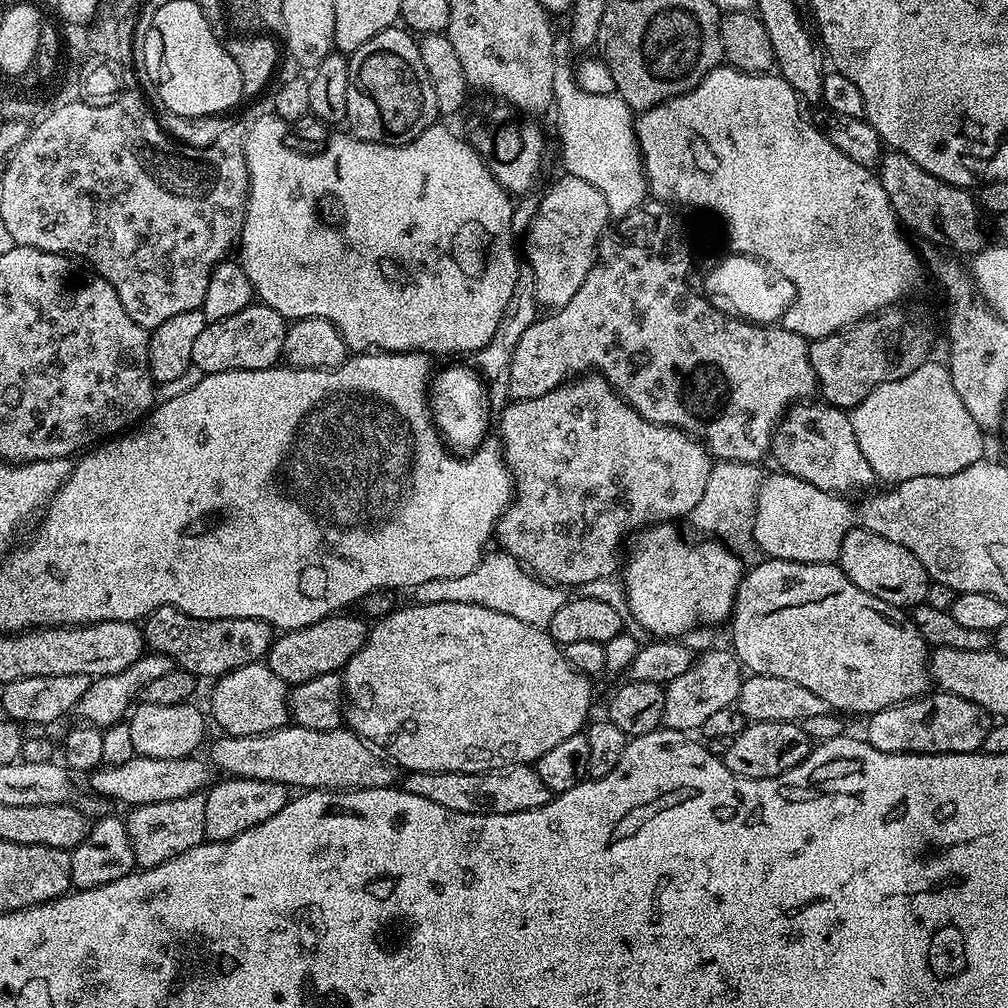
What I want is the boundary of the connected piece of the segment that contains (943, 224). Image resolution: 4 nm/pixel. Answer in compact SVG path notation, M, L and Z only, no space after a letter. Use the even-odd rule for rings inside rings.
M891 150L881 155L878 175L893 212L909 233L917 232L933 245L943 246L956 254L975 254L984 249L986 240L984 228L980 225L982 212L969 189L942 182L942 178L934 178L934 174L926 174L922 166L910 162L910 158L906 158L901 152Z

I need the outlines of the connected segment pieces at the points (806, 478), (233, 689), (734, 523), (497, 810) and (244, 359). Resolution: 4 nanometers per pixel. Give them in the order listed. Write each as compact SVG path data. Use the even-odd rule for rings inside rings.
M801 402L792 405L777 424L772 433L771 459L776 459L775 467L781 472L790 474L794 478L802 478L802 482L810 482L810 486L818 486L818 490L826 490L833 494L848 494L859 488L868 488L877 483L874 470L870 462L866 462L866 454L858 450L858 438L854 438L854 426L851 415L845 409L835 408L832 404L823 402Z
M267 663L242 666L227 672L215 681L212 688L212 716L221 733L230 736L257 736L273 732L289 723L289 685L268 669Z
M733 460L715 461L711 468L709 481L706 482L705 493L699 499L690 521L702 534L724 541L738 554L752 550L752 524L755 520L757 494L764 481L764 473L755 463L738 463Z
M512 764L509 768L494 768L491 772L409 772L402 776L402 787L418 798L427 798L455 812L489 812L490 814L518 814L546 806L553 792L538 778L530 764Z
M254 302L246 310L238 310L222 322L205 323L202 334L194 341L192 368L201 373L229 372L230 370L262 370L281 363L284 339L288 333L286 321L278 310Z

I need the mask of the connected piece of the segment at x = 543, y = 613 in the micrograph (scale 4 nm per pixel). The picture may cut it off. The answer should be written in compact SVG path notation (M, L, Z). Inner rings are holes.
M492 551L474 566L474 570L470 570L470 574L462 574L462 578L433 578L430 582L422 582L422 586L411 589L411 599L417 604L466 602L487 608L494 604L502 614L510 614L510 618L518 618L518 622L547 629L550 618L554 618L564 604L565 589L537 578L508 552ZM492 596L496 596L496 600L492 600Z

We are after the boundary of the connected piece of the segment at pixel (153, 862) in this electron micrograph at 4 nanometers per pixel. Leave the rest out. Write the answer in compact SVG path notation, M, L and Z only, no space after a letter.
M195 792L186 798L174 798L174 802L154 802L133 807L126 816L130 846L134 846L134 858L141 869L153 868L194 846L205 843L206 798L204 792Z

